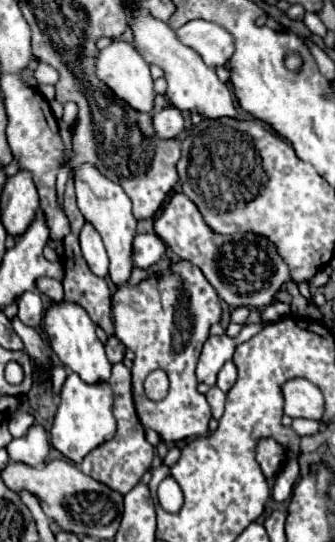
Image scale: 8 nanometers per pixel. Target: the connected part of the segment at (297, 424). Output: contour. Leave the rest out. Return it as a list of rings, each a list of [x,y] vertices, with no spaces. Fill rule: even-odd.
[[[295,419],[291,423],[293,431],[297,431],[299,435],[315,435],[319,431],[319,423],[313,419]]]

